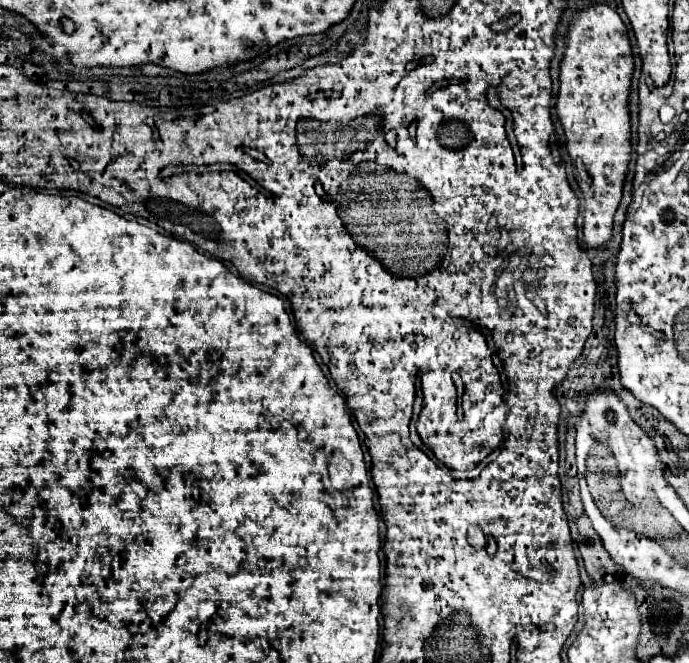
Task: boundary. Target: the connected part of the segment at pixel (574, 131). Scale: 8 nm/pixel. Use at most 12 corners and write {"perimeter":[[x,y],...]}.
{"perimeter":[[571,25],[557,115],[585,197],[587,247],[611,239],[631,159],[627,27]]}

